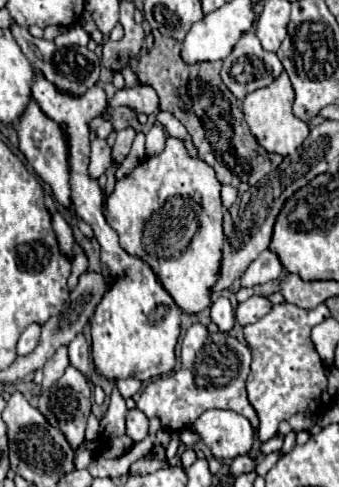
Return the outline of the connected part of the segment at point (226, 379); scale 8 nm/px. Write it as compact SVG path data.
M195 321L181 341L181 369L173 377L155 379L137 399L137 407L151 419L159 417L163 429L181 431L207 409L229 409L247 417L257 427L255 409L245 391L245 379L251 365L251 351L229 333L209 333L207 327Z

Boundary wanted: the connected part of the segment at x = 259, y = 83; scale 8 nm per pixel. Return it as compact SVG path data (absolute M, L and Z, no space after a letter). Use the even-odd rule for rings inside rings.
M253 31L245 33L231 55L223 61L221 79L237 99L269 87L283 73L283 65L273 51L265 51Z

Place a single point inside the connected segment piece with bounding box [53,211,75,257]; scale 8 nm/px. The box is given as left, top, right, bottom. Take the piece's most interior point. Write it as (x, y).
(64, 232)

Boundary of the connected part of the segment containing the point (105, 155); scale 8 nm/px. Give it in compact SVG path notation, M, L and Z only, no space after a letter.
M93 139L91 141L91 167L89 167L89 175L93 175L93 179L101 177L105 173L105 169L111 163L111 147L105 143L105 139Z

